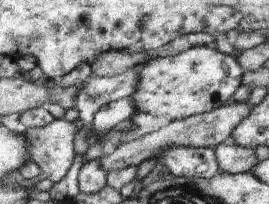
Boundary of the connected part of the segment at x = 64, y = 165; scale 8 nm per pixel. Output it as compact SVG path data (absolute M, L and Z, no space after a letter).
M63 119L46 128L22 127L21 133L30 142L30 154L54 183L66 178L76 162L74 138L79 130L75 121Z

